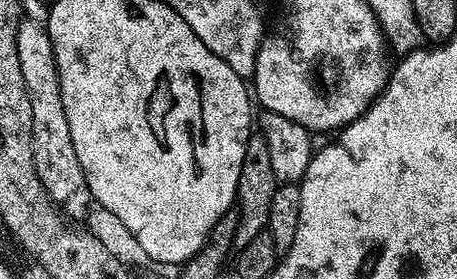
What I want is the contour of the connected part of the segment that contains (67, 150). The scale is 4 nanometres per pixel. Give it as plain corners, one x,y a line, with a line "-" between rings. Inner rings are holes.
21,21
18,64
22,64
22,80
26,80
26,92
30,96
32,147
38,180
42,180
52,202
69,219
84,218
88,214
88,206
93,205
92,193
86,184
82,164
78,164
78,156
74,153
74,140
70,140
70,124
66,124
66,108
62,108
62,88
58,80
58,64
54,60
54,44
50,44
45,27

